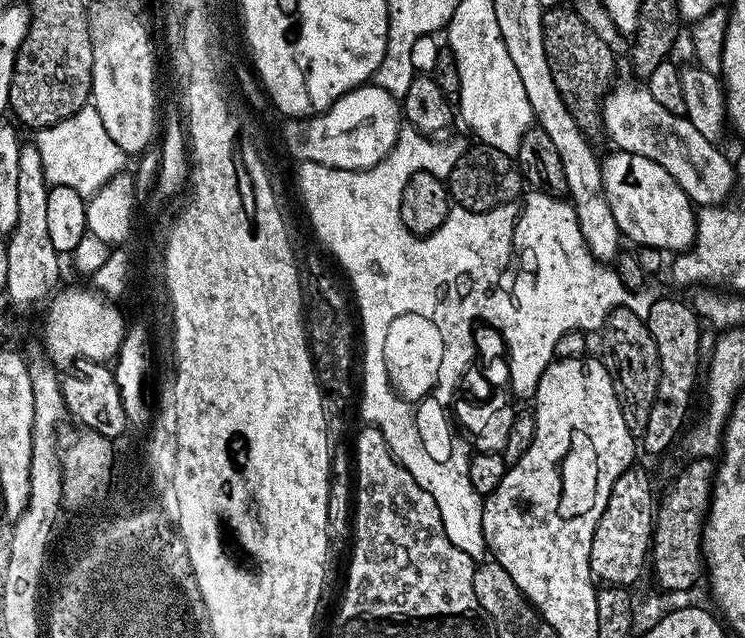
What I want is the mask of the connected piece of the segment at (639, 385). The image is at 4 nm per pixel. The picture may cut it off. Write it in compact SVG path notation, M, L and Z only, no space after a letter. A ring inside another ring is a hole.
M616 308L608 315L608 323L602 332L604 338L603 362L610 378L614 382L614 390L618 398L618 406L622 410L622 418L626 418L626 426L633 438L643 437L646 430L646 422L650 422L650 410L656 401L658 394L658 382L660 381L660 359L658 358L658 346L648 329L647 319L639 316L637 312L631 312L629 308Z

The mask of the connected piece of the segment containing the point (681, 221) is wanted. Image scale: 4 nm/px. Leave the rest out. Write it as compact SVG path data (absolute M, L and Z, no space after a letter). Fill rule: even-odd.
M612 150L608 157L603 157L600 169L606 202L610 202L614 222L618 222L627 239L629 236L636 246L663 248L669 254L679 254L695 244L697 209L682 186L658 162L650 162L642 154Z

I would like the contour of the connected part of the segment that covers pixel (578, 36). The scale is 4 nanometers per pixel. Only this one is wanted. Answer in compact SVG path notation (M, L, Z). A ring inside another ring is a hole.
M571 7L545 8L542 30L546 62L550 62L550 74L554 74L554 86L558 86L562 102L566 102L581 128L591 130L595 124L597 127L602 120L602 101L617 79L617 53L606 46L606 42L602 42L602 38L598 38L598 34L594 34L594 30L590 30Z

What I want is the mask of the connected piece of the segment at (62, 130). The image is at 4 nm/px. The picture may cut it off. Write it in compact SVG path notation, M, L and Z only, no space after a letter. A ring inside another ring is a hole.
M91 106L79 108L70 118L35 133L34 143L42 158L42 170L49 185L70 186L78 195L89 198L108 180L124 169L126 153L106 134L98 110Z

